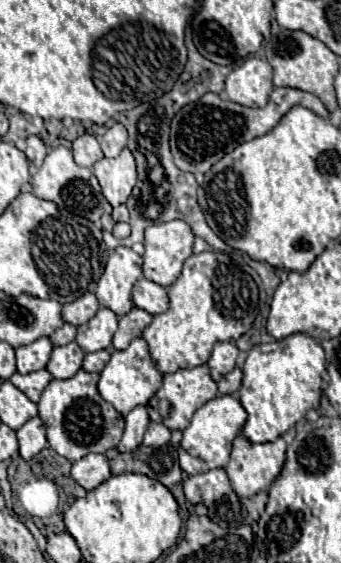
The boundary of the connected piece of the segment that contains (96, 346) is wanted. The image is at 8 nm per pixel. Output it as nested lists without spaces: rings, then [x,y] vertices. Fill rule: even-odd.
[[[100,308],[90,322],[78,326],[76,342],[84,352],[110,348],[116,328],[118,328],[118,316],[108,308]]]

